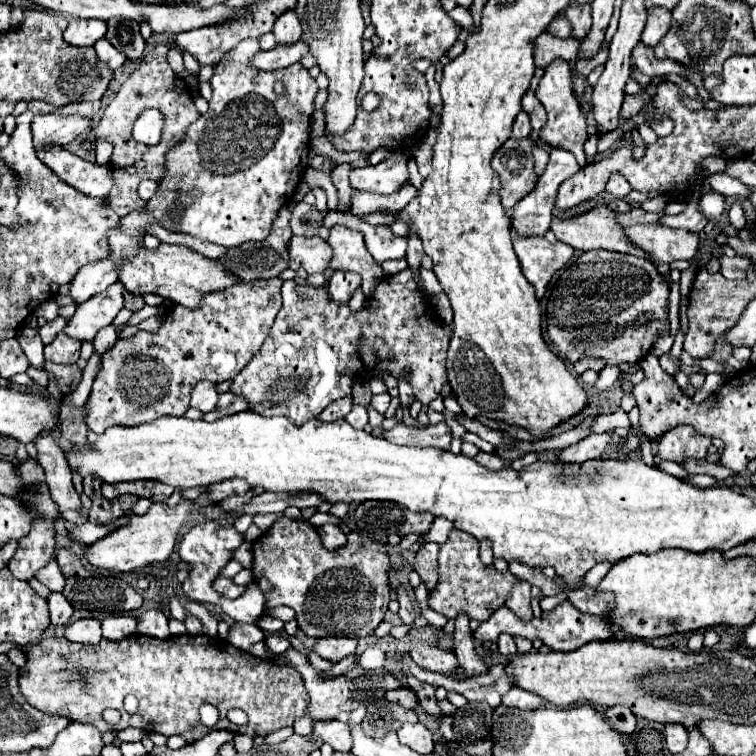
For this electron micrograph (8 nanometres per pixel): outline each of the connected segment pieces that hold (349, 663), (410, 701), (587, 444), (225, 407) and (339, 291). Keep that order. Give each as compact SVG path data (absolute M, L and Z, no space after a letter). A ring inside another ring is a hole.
M356 653L345 657L341 662L336 663L332 668L325 671L320 671L323 677L332 678L349 672L357 661Z
M397 688L397 690L387 690L385 692L385 698L389 700L389 702L395 702L395 704L401 704L401 706L405 706L405 708L415 708L415 692L413 690L409 690L409 688Z
M591 432L581 442L565 448L559 454L559 462L585 462L589 458L599 458L609 446L615 444L615 436L609 432Z
M221 394L219 396L219 402L215 406L215 410L207 412L205 414L205 420L207 422L213 422L213 420L219 420L223 416L231 416L231 414L237 414L237 412L245 412L247 410L247 400L245 398L239 398L237 394Z
M337 270L331 278L331 282L327 284L327 292L329 292L329 298L333 302L339 302L339 304L347 304L349 298L353 296L353 292L359 288L361 280L357 278L357 274L353 272L341 272Z

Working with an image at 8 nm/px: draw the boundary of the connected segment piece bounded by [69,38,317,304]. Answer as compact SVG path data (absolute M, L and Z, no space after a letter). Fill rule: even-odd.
M247 38L239 42L235 50L229 50L219 60L219 66L213 68L213 78L211 78L213 96L209 100L207 114L201 114L201 118L187 128L185 138L181 138L181 142L167 152L167 174L159 182L155 196L147 202L147 208L123 216L119 224L107 232L109 256L95 264L83 266L79 274L75 274L69 292L75 302L81 304L91 296L107 290L113 282L117 282L119 264L127 258L133 258L141 250L143 238L149 234L147 230L151 226L161 226L161 222L169 218L169 214L173 214L175 206L183 206L183 212L179 216L173 216L175 232L179 234L189 234L193 238L221 244L225 248L235 248L249 240L267 238L279 208L291 200L297 184L301 182L301 174L307 168L311 114L313 114L313 100L317 96L317 84L301 62L275 72L267 72L251 66L251 58L257 52L261 52L259 40ZM275 80L285 82L287 86L285 96L275 96L273 92Z

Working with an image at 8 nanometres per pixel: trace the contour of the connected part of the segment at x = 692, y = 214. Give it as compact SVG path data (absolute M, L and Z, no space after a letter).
M695 190L689 196L685 212L681 212L677 216L663 214L659 218L659 224L669 226L669 228L683 228L683 230L691 230L691 232L701 232L707 226L707 218L697 210L697 202L699 202L699 192Z

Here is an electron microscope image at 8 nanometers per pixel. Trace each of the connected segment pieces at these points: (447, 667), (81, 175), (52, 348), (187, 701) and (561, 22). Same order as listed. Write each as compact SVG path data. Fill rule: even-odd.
M419 642L415 650L409 650L413 662L425 670L439 672L439 674L453 674L459 666L455 654L451 650L439 650L437 646L431 646L427 642Z
M55 146L51 150L37 148L37 158L49 166L63 182L77 188L83 194L107 198L109 190L113 186L111 168L91 164L87 160L81 160L79 156L71 154L63 146Z
M59 332L57 338L45 346L45 360L55 364L75 364L79 360L81 342L67 336L65 332Z
M139 634L119 642L103 638L97 646L83 646L67 638L45 638L29 646L27 662L19 670L19 690L33 708L69 720L91 722L101 732L119 732L133 726L165 736L179 734L185 736L189 744L213 730L199 722L197 710L203 702L219 708L219 722L215 728L249 736L267 736L281 726L293 726L293 720L303 716L309 704L301 674L281 660L259 660L243 650L235 650L223 638L189 634L169 640ZM67 666L73 672L77 670L79 676L67 674ZM127 694L139 700L135 716L123 710L123 698ZM105 708L121 712L121 720L115 726L103 720ZM233 708L241 708L249 716L247 726L229 722L227 712Z
M561 14L561 16L557 16L551 22L551 26L547 28L547 32L551 36L557 36L557 38L571 38L571 22L567 22L567 16Z

